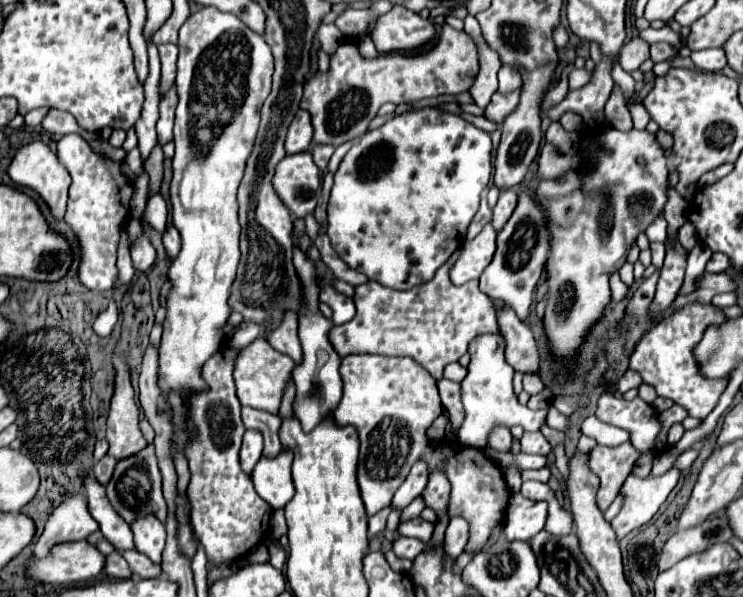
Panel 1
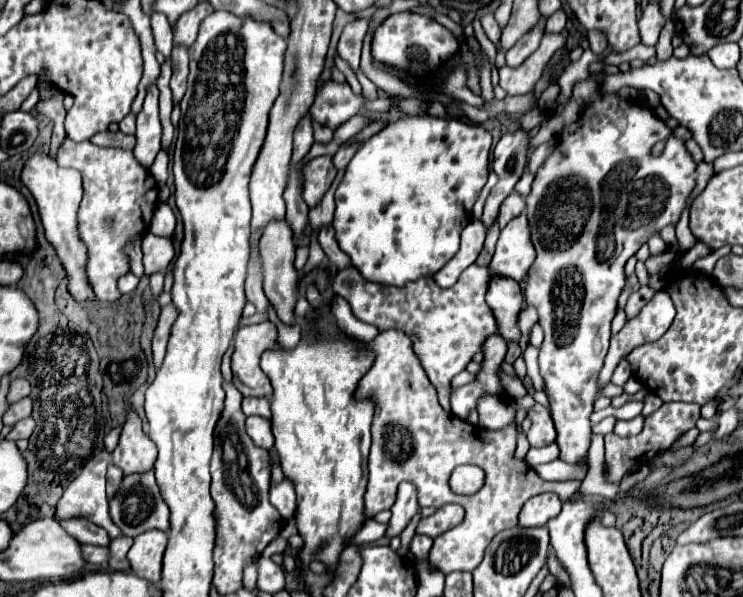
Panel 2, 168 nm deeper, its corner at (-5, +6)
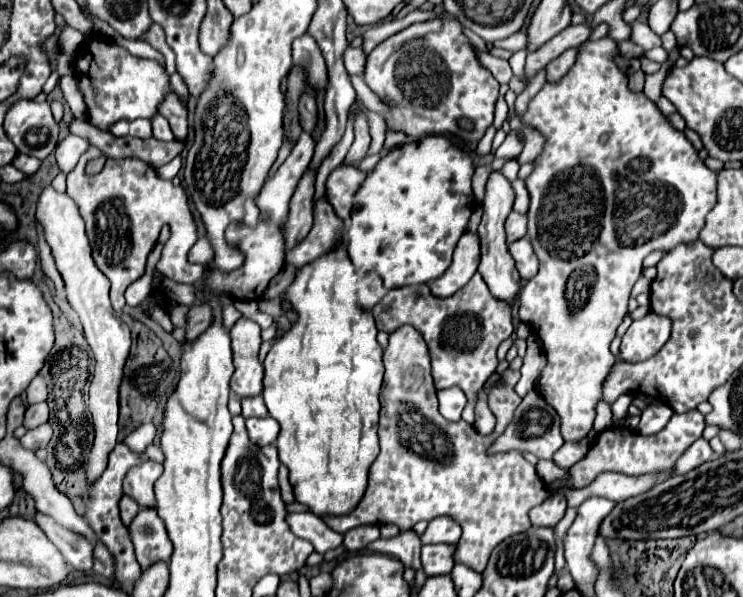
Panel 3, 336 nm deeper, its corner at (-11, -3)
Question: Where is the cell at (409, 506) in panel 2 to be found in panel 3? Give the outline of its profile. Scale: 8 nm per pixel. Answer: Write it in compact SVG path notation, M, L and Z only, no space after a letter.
M409 528L409 530L399 530L397 536L393 538L379 538L375 540L369 550L381 552L381 554L393 554L395 558L399 558L405 566L411 566L415 570L421 568L419 562L419 552L421 552L421 536Z

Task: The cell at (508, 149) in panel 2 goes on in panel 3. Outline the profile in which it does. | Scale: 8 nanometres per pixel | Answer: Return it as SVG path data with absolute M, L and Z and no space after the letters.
M491 172L489 182L487 182L487 194L483 200L483 220L479 224L479 238L481 238L481 264L479 264L479 274L483 276L485 284L489 286L491 294L501 300L507 302L509 306L513 304L515 296L521 290L521 276L515 268L515 260L511 258L509 250L507 250L507 242L505 242L505 220L509 216L509 212L513 210L513 200L515 200L515 192L511 182L503 176L503 172Z

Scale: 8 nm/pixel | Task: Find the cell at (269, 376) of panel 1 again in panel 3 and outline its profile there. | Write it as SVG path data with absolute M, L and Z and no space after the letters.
M239 318L231 328L233 364L235 374L231 378L231 390L241 398L259 396L263 392L263 364L259 362L261 348L261 328L259 324Z

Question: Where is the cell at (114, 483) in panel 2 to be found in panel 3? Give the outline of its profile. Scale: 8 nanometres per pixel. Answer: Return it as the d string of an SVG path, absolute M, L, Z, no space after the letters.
M123 494L121 502L119 502L119 510L121 510L121 520L123 520L123 524L127 526L127 524L133 520L135 512L139 510L139 504L137 504L135 500L131 500L131 496Z

